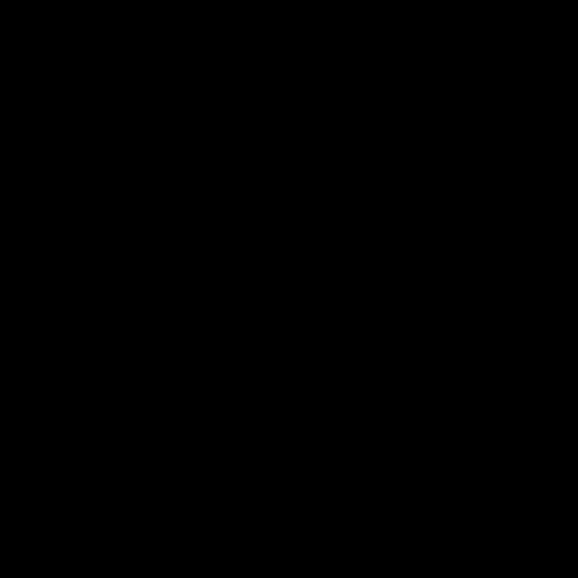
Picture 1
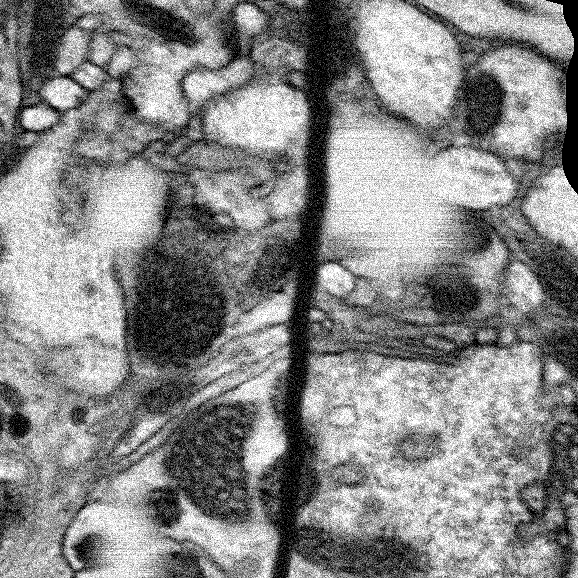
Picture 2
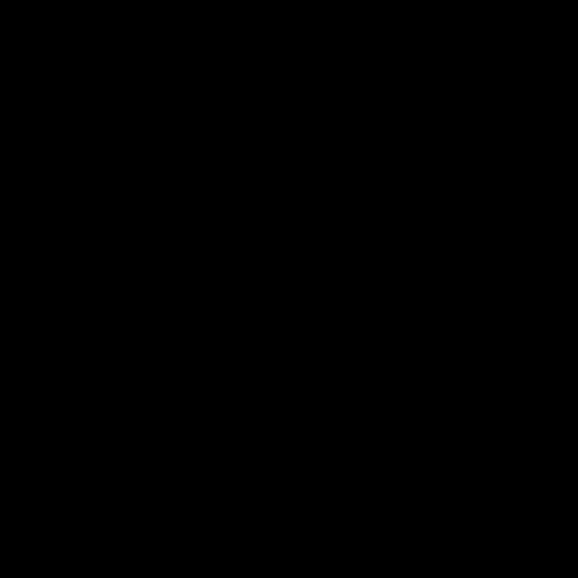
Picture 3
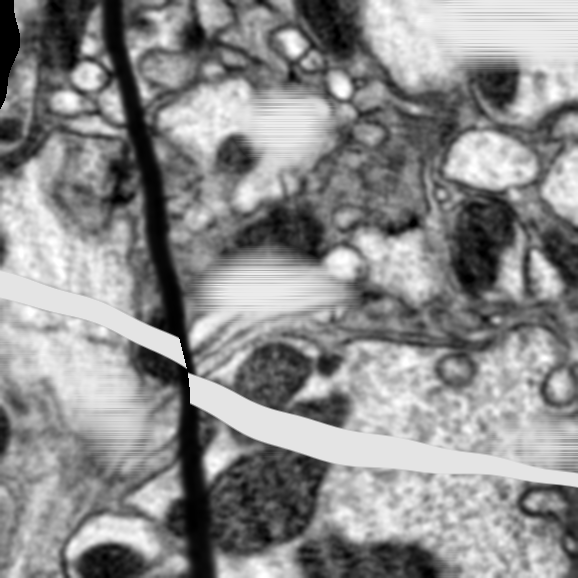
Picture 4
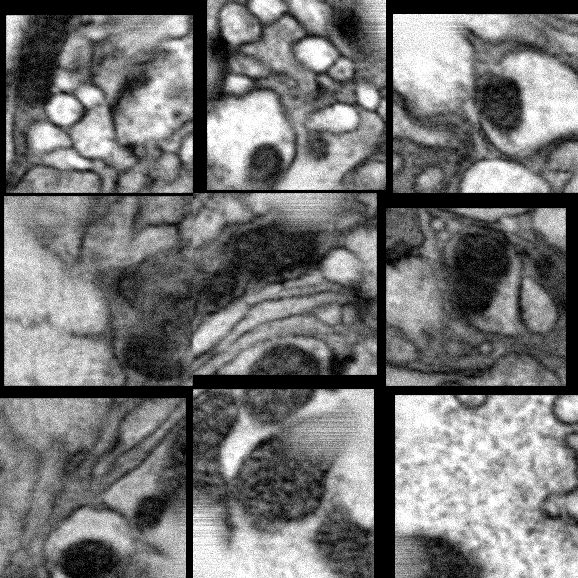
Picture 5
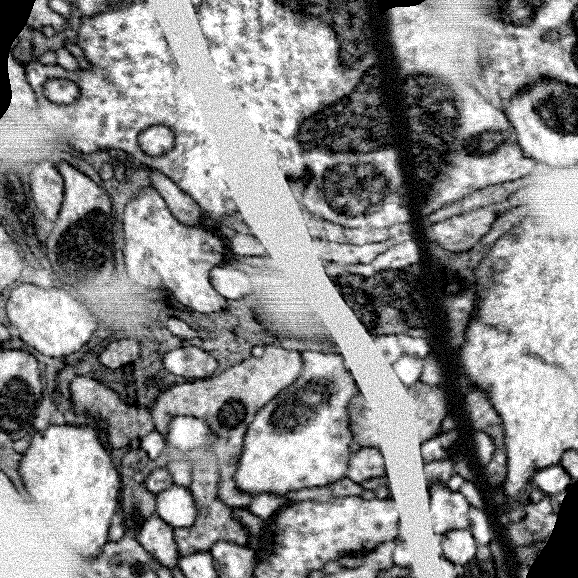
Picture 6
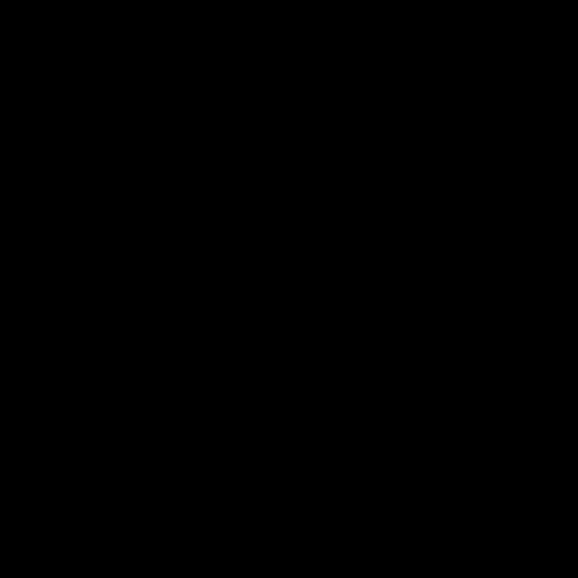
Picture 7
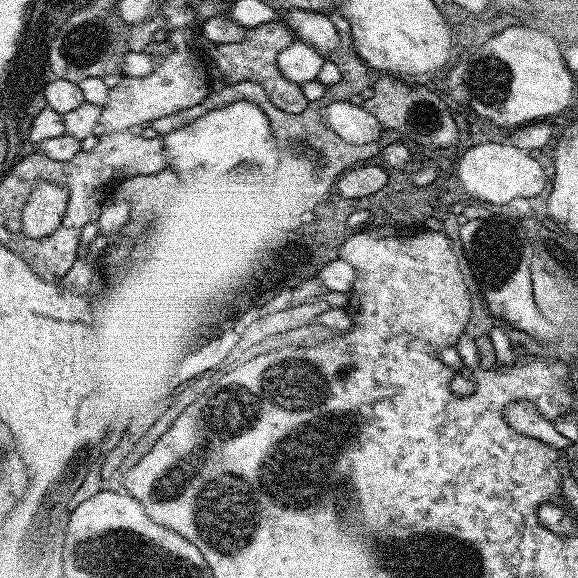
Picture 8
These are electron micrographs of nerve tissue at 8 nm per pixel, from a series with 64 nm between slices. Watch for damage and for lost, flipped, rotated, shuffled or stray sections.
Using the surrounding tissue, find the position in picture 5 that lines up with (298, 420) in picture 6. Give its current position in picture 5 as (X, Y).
(253, 165)

